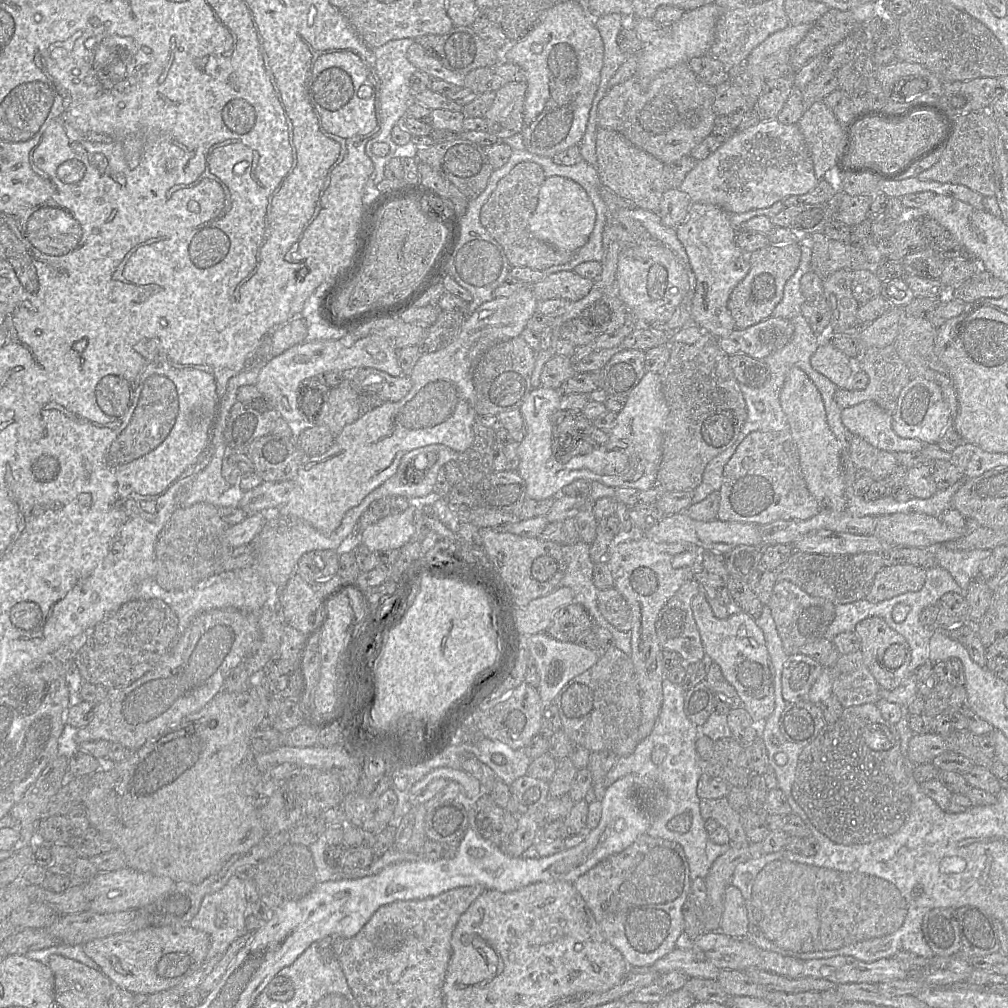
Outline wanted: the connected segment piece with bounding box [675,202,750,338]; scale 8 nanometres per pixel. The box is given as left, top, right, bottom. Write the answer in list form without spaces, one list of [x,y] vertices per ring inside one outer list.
[[[693,202],[687,218],[675,228],[696,277],[692,318],[704,332],[717,338],[726,337],[736,329],[728,309],[728,301],[734,288],[750,270],[750,253],[737,246],[737,230],[732,226],[729,215],[712,204]]]

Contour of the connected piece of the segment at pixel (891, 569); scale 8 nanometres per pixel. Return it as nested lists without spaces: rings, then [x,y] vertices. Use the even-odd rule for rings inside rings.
[[[911,564],[893,565],[881,569],[866,595],[871,603],[921,590],[926,580],[926,569]]]

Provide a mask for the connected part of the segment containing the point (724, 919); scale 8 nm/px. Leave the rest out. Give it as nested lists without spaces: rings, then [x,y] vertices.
[[[729,884],[724,893],[724,906],[718,931],[724,935],[745,939],[749,920],[744,898],[740,890]]]

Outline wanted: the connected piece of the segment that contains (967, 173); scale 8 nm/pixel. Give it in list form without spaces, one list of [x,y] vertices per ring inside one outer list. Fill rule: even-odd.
[[[973,111],[955,117],[951,121],[949,142],[943,149],[939,161],[931,168],[920,172],[916,178],[921,181],[962,185],[983,197],[995,196],[993,145],[994,139],[999,136],[998,122],[989,111]]]

